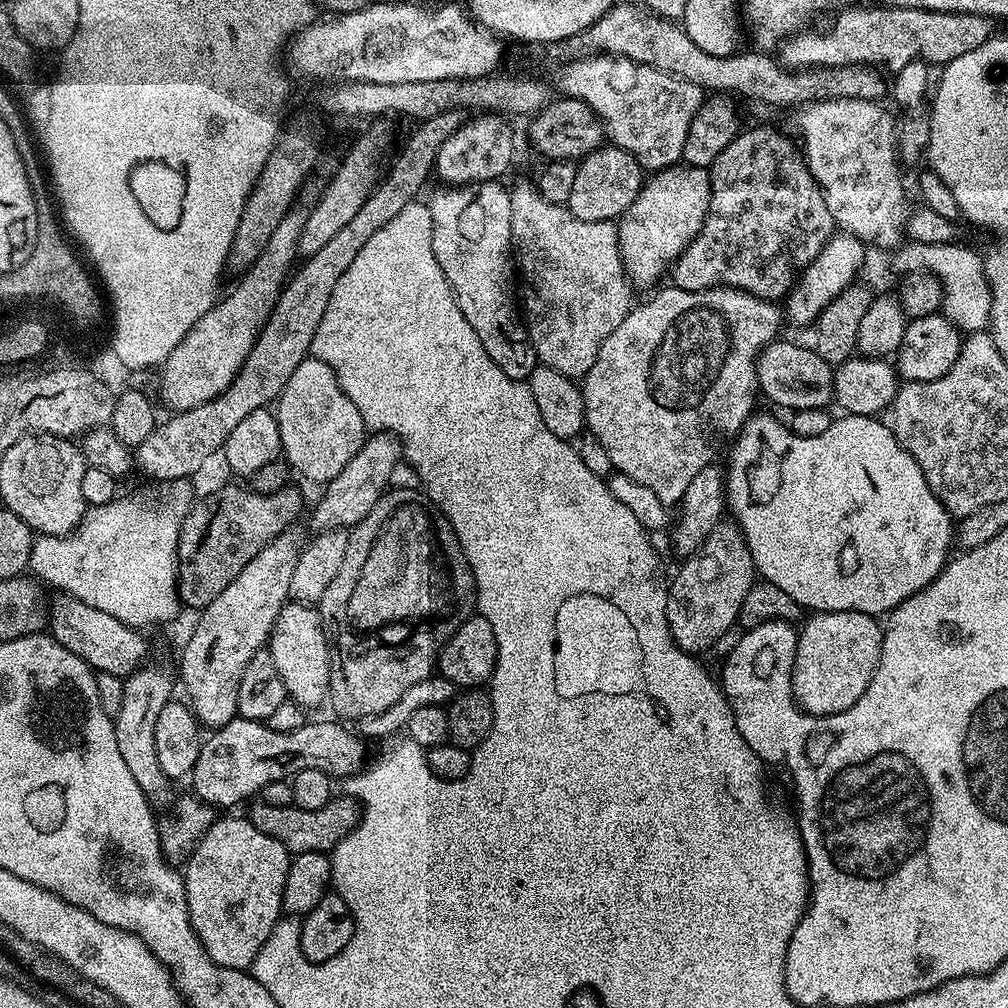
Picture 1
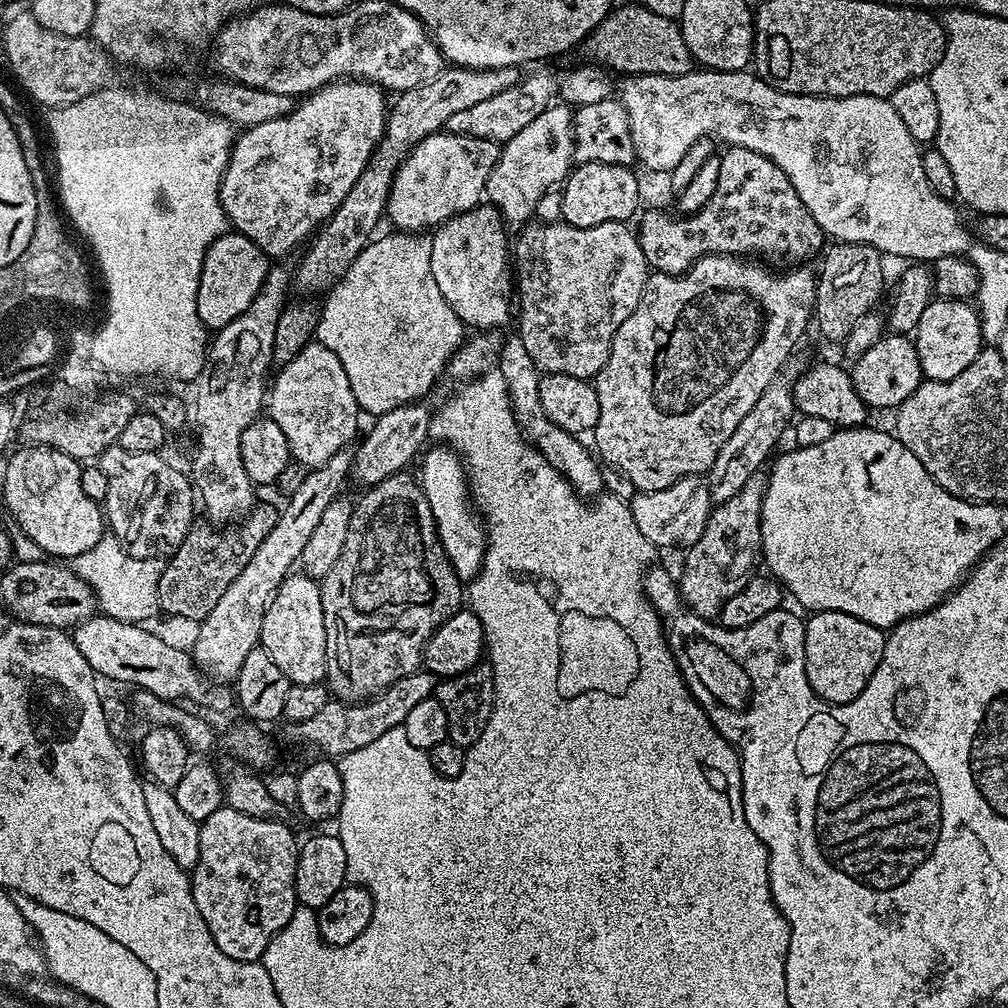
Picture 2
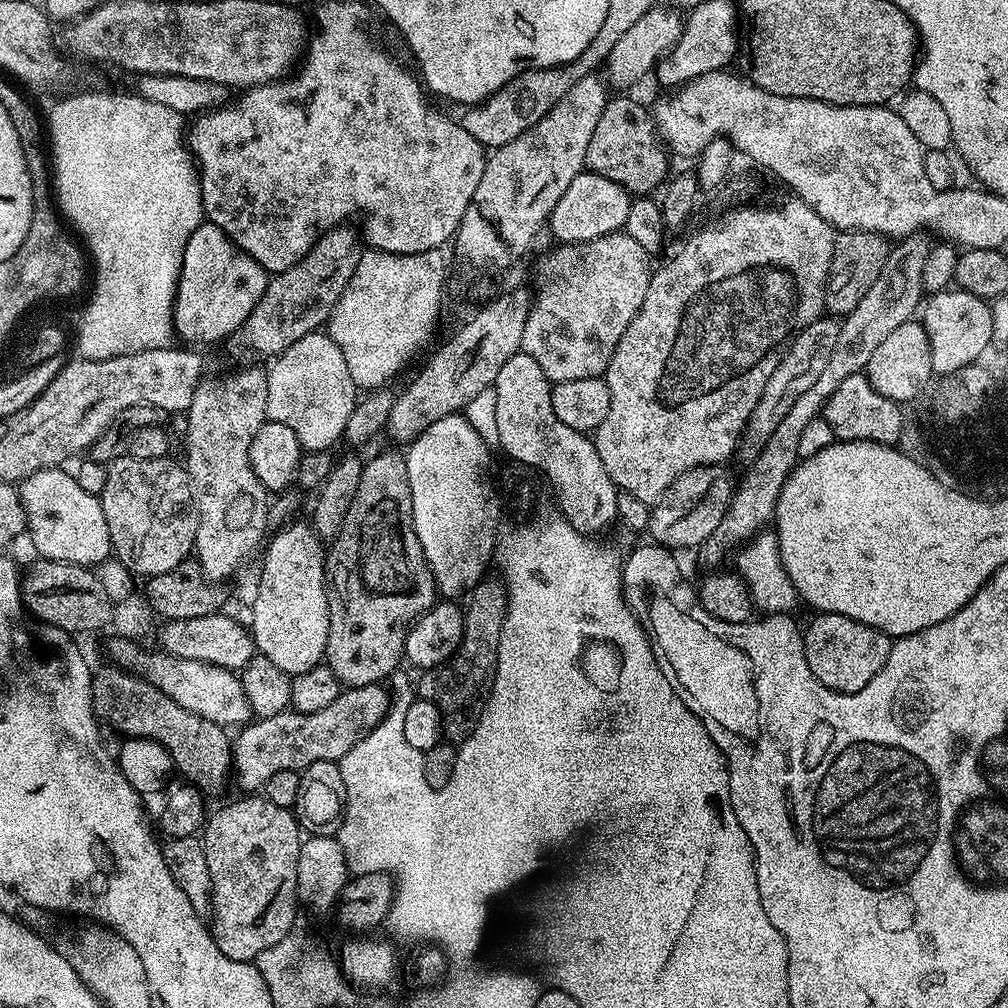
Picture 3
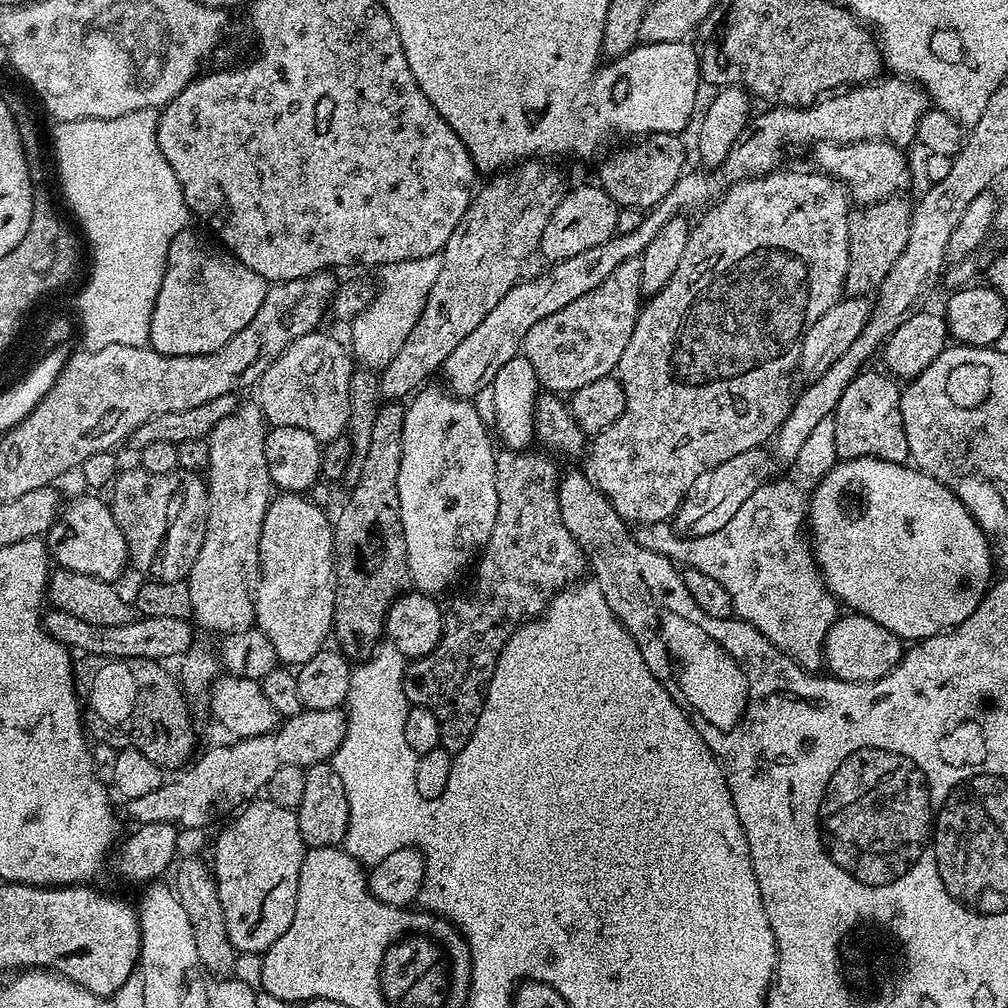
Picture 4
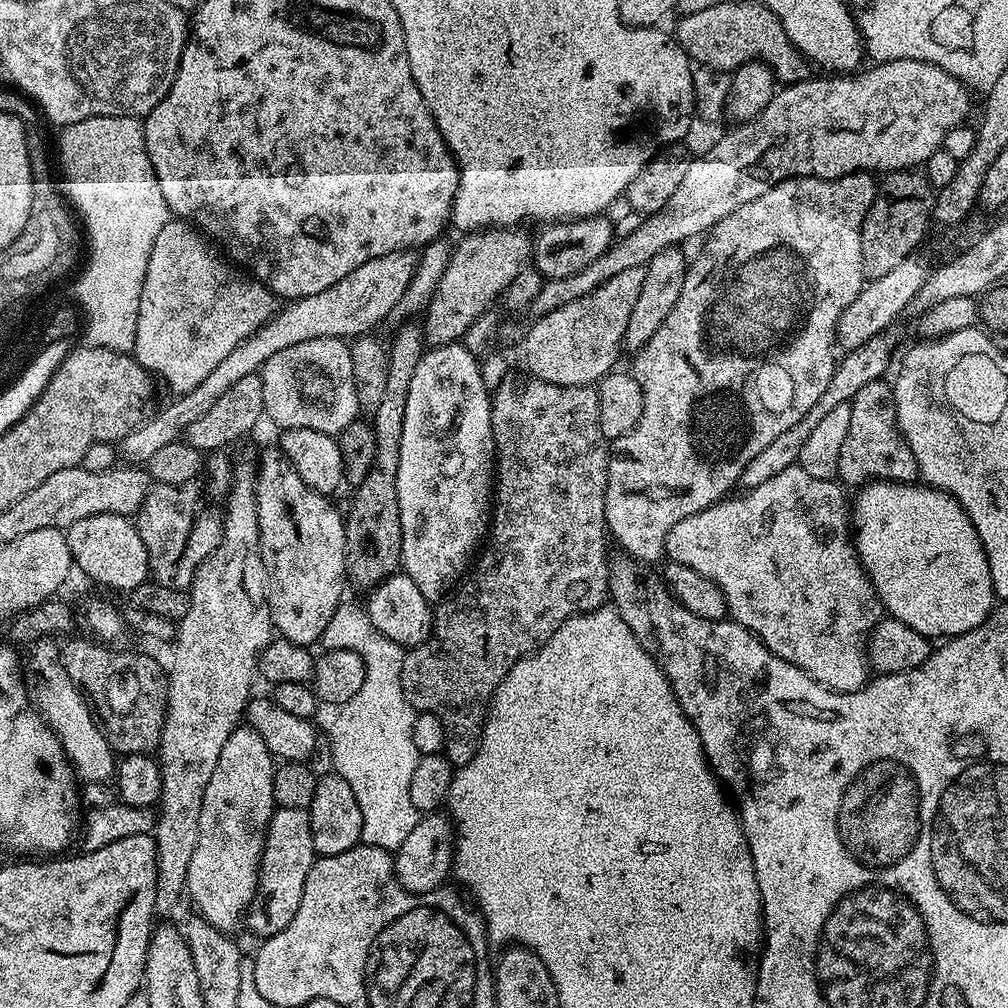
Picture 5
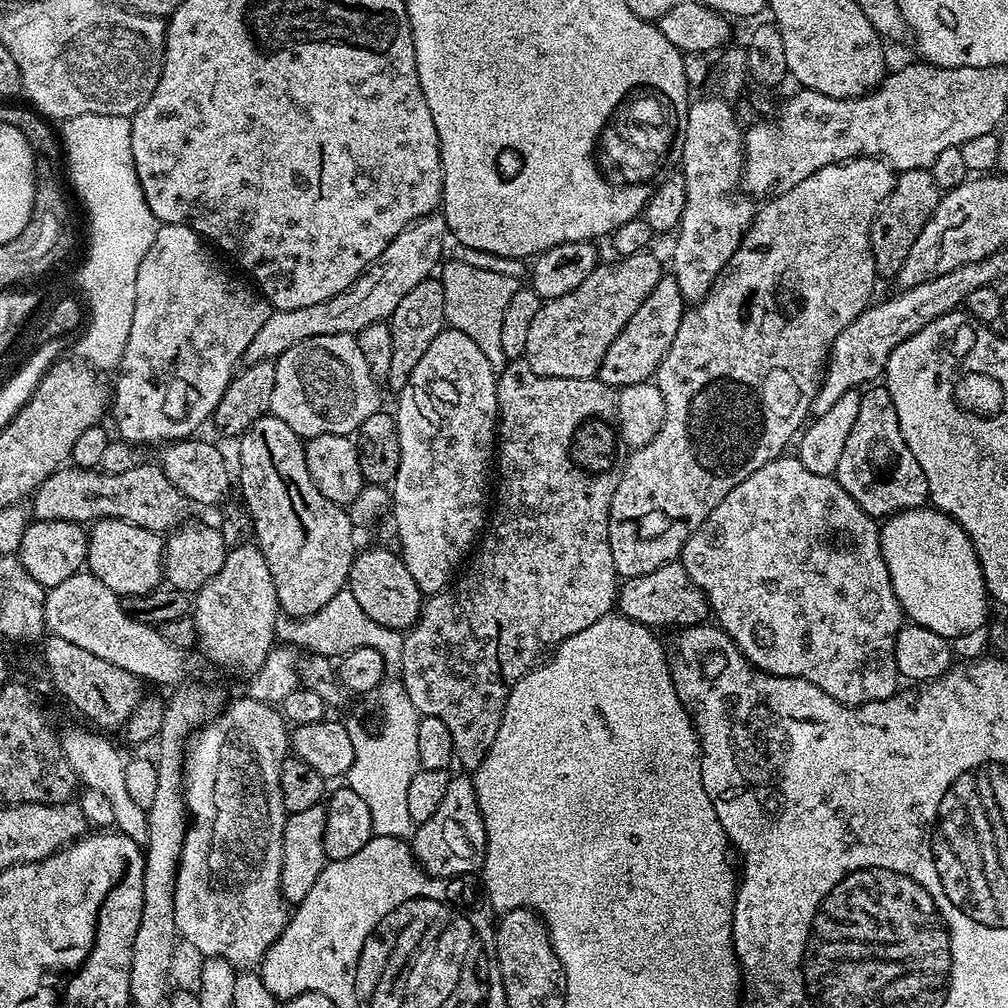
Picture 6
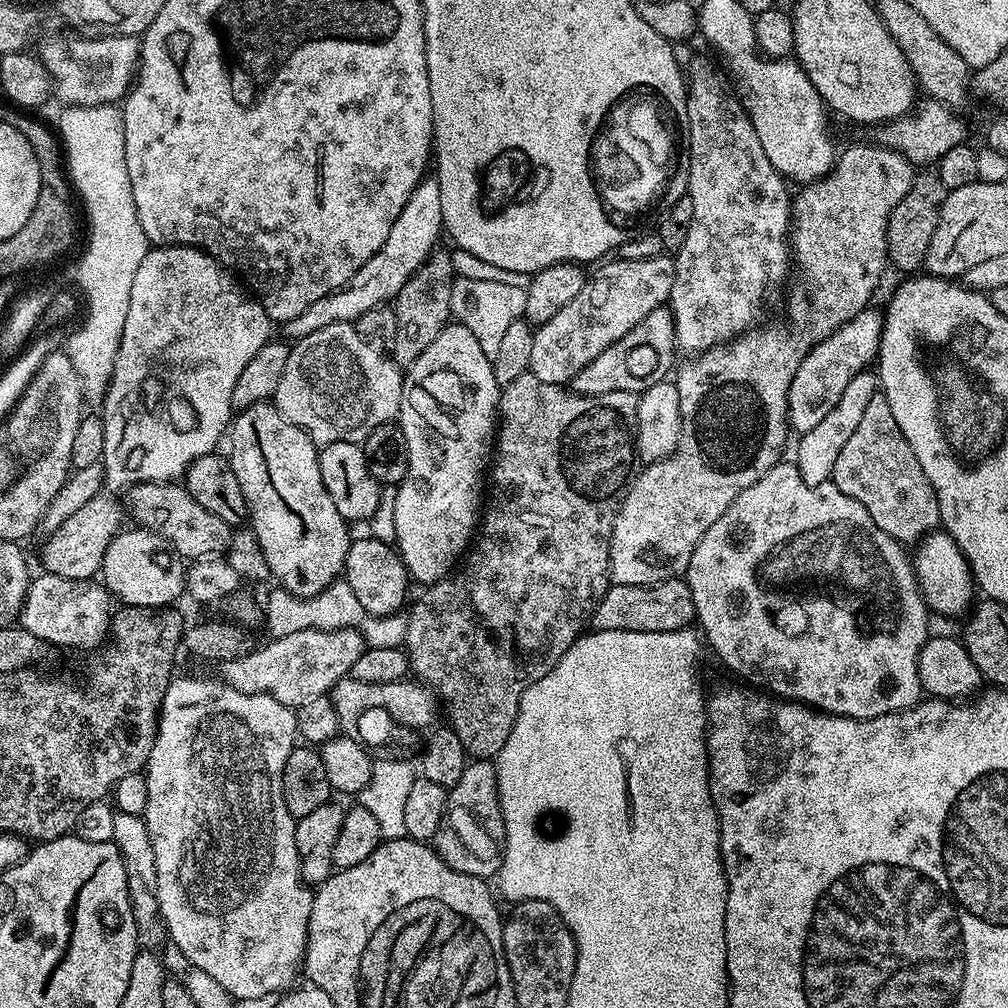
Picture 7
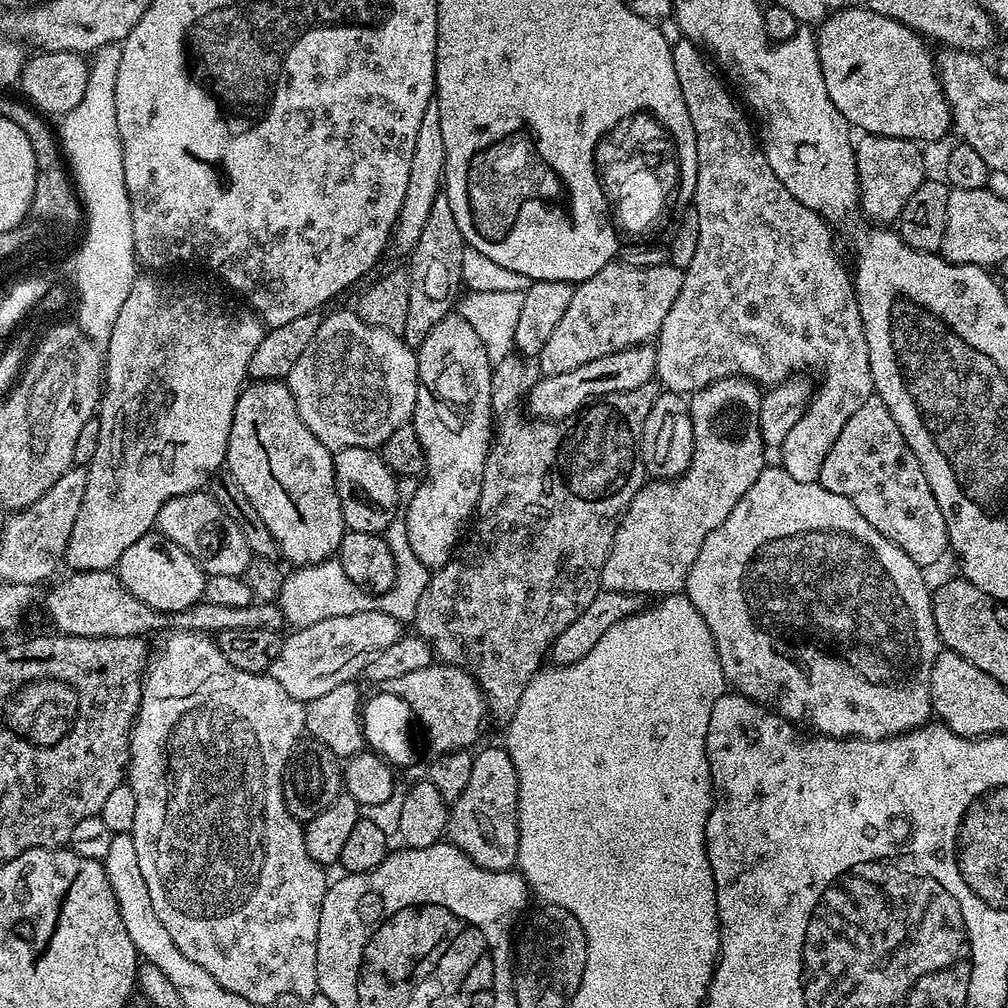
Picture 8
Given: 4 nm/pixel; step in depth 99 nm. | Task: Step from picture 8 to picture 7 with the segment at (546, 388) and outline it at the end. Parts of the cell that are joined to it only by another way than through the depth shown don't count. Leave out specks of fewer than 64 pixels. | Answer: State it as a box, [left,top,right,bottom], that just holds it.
[570,306,677,396]

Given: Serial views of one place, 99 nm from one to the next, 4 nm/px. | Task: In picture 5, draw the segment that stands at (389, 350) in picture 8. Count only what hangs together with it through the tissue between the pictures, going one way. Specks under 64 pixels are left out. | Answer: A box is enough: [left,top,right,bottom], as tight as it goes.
[258,338,361,434]

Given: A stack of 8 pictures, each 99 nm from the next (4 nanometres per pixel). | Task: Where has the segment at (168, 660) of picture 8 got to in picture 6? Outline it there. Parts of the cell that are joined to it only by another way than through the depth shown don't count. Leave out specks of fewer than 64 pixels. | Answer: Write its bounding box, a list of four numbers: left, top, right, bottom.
[174,698,290,970]

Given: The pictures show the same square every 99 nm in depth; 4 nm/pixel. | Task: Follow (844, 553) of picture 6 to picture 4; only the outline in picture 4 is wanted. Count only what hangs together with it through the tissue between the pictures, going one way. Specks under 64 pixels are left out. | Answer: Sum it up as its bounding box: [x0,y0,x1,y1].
[634,479,838,670]

